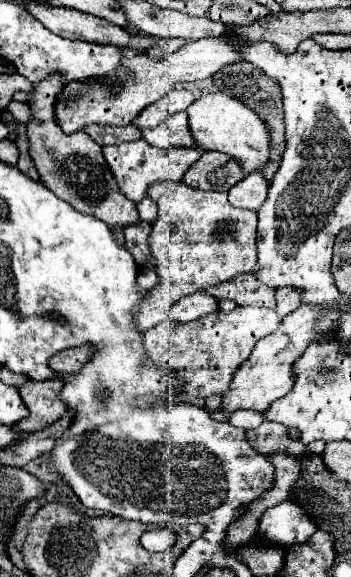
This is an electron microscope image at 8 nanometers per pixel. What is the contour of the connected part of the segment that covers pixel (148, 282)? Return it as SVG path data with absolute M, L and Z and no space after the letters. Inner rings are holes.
M150 269L148 273L142 273L142 275L138 277L138 289L140 289L140 291L152 289L154 285L158 285L158 273L156 273L156 269Z

